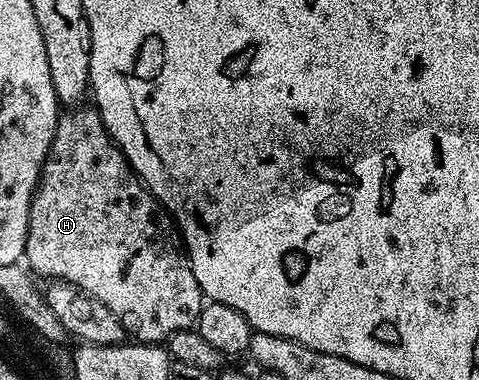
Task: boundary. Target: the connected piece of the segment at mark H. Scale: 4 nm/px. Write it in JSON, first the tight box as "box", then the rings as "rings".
{"box":[24,107,203,343],"rings":[[[73,107],[58,116],[57,130],[45,160],[45,166],[41,168],[41,178],[37,180],[37,189],[33,193],[33,202],[29,208],[29,230],[27,231],[24,260],[38,278],[66,281],[75,288],[82,289],[84,293],[89,293],[95,299],[99,299],[99,303],[107,303],[107,307],[111,307],[111,311],[123,315],[125,331],[130,338],[141,343],[168,342],[169,337],[175,335],[175,331],[194,328],[197,324],[197,316],[201,313],[203,294],[195,279],[195,271],[191,271],[189,254],[185,252],[181,234],[169,210],[157,200],[157,196],[139,180],[129,166],[127,159],[121,154],[121,149],[111,139],[101,114],[97,112],[96,108],[85,108]]]}

